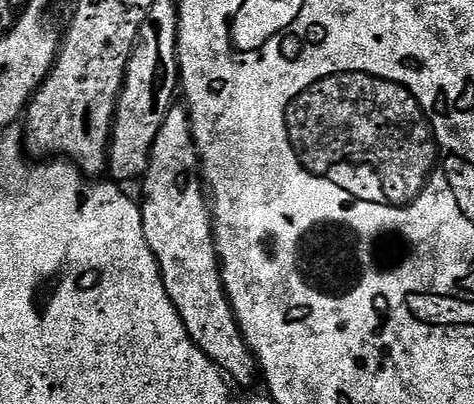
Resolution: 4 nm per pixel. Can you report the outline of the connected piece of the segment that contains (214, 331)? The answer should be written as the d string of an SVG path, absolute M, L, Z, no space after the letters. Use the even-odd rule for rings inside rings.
M182 105L172 106L165 116L165 124L161 124L157 140L153 140L149 168L141 185L145 240L159 261L169 300L173 300L193 344L216 362L236 387L249 385L257 378L255 353L247 347L223 287L223 272L215 250L213 210L201 173L199 152L195 149L191 116Z

